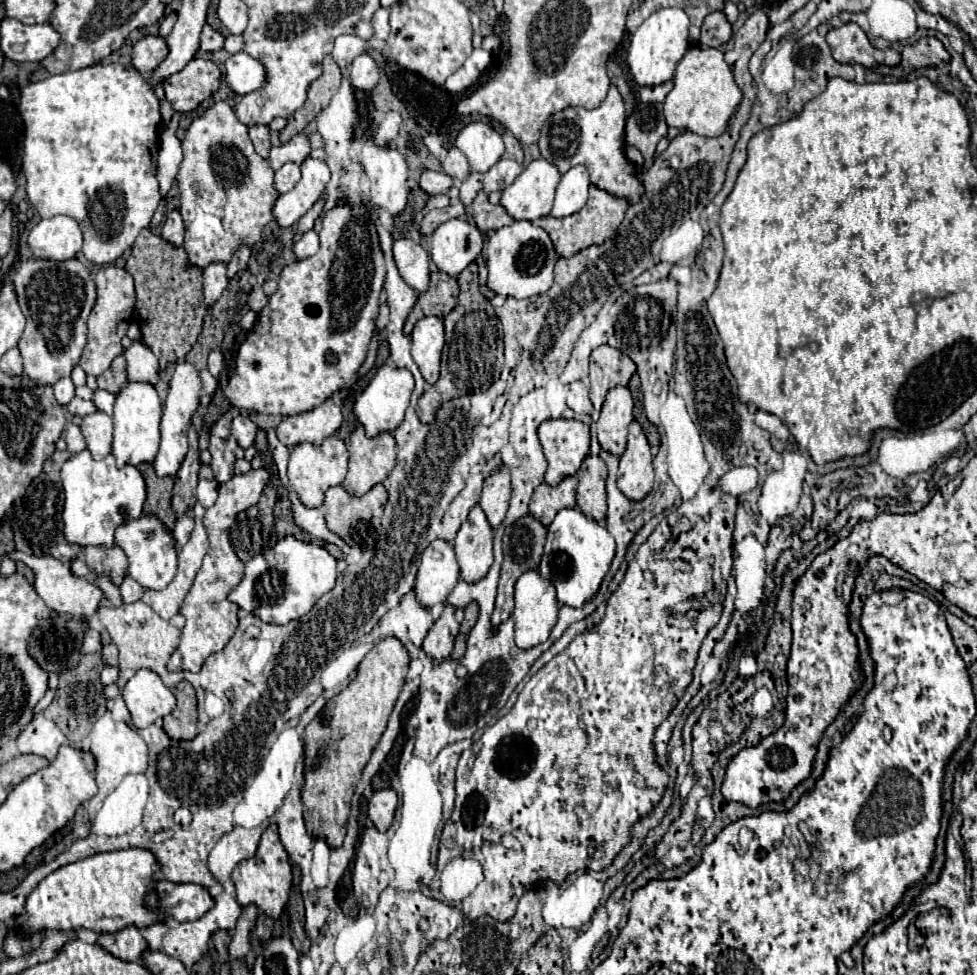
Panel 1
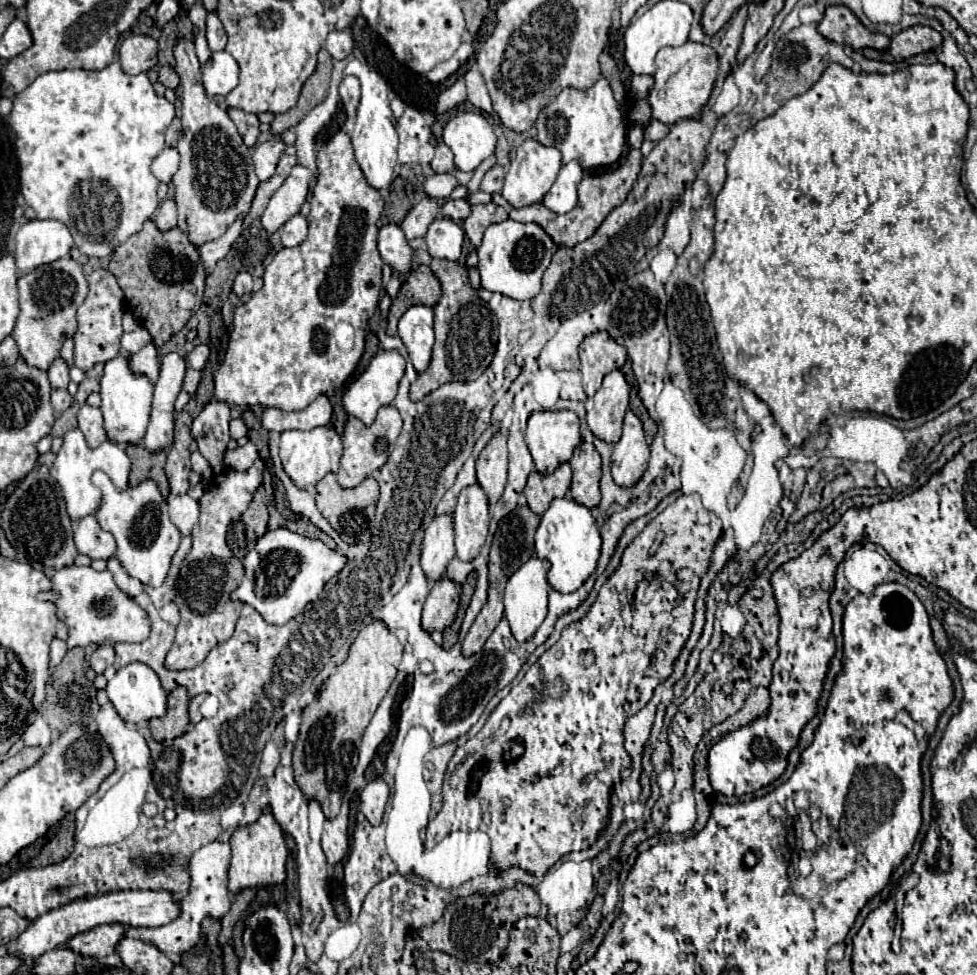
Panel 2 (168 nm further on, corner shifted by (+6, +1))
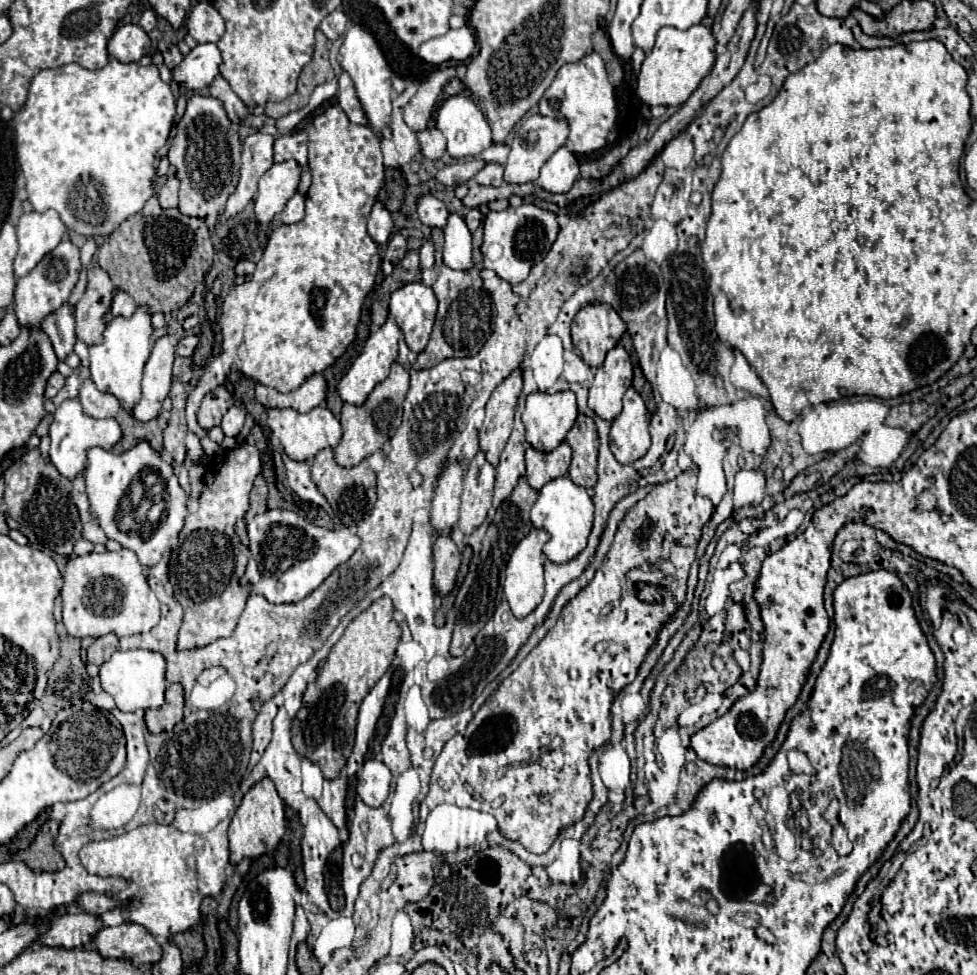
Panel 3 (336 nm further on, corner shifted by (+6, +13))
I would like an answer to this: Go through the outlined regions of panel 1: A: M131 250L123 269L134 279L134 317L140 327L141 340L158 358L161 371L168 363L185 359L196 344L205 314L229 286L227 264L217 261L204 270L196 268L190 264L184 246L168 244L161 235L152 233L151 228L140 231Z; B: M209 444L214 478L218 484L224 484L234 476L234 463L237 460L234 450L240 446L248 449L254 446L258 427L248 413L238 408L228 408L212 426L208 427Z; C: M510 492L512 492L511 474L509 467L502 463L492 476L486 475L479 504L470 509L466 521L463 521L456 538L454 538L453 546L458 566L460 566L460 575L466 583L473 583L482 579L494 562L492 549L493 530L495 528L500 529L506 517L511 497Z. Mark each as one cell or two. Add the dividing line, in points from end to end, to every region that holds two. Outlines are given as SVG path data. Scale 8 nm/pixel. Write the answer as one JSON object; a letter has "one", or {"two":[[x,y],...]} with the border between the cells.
{"A":{"two":[[203,270],[202,291],[204,304],[208,308]]},"B":{"two":[[241,412],[231,421],[230,425],[231,435],[239,445]]},"C":{"two":[[479,503],[487,522],[494,528]]}}

